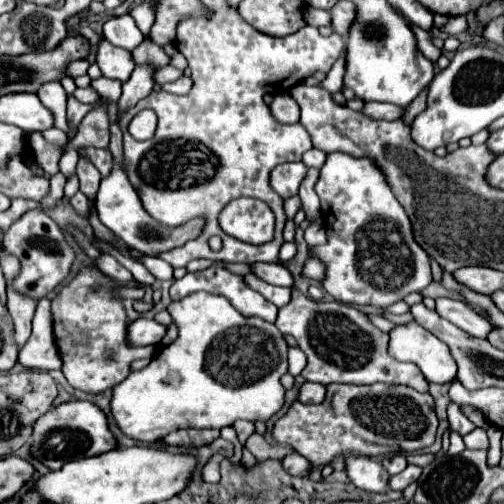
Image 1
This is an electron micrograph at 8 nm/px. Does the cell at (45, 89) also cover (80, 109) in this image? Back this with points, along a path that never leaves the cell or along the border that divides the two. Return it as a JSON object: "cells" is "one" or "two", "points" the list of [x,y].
{"cells":"two","points":[[69,96],[69,98],[67,98],[66,109],[67,122],[69,129],[71,129],[71,131],[74,132]]}

